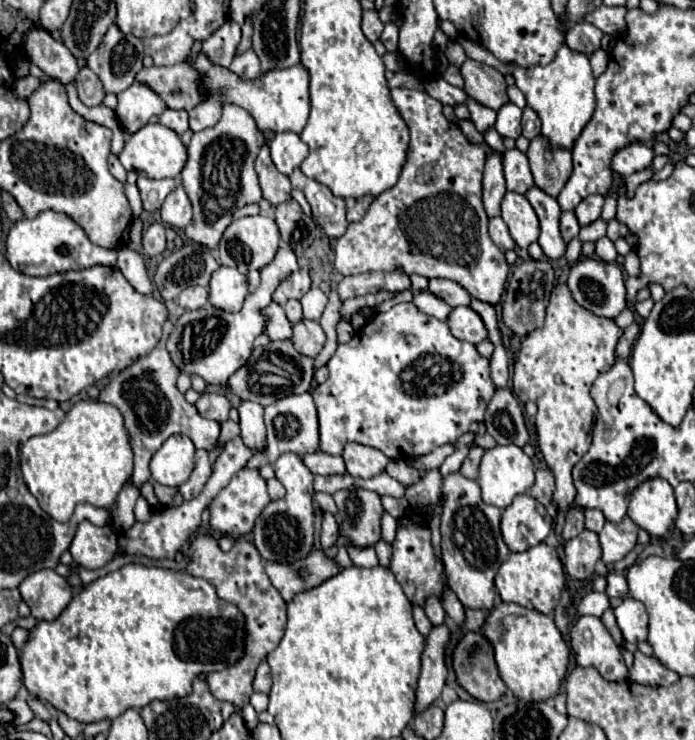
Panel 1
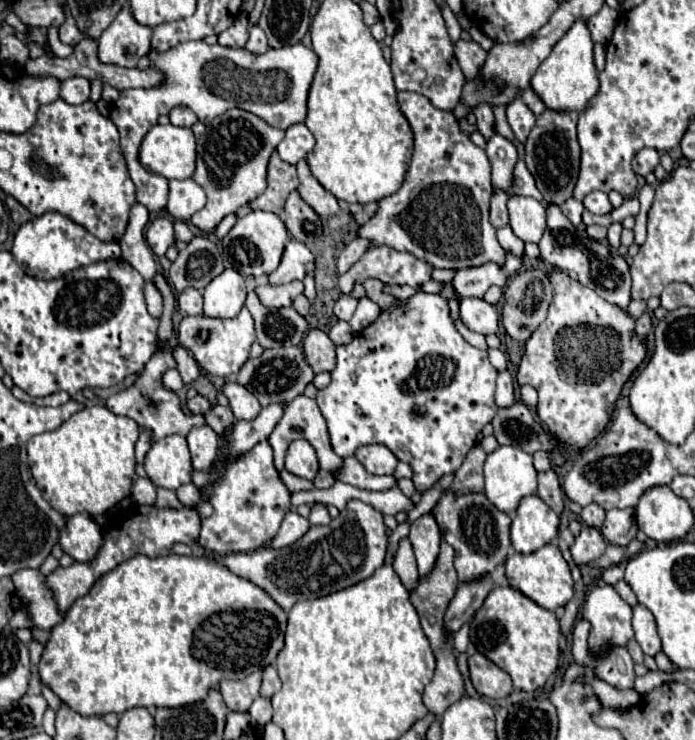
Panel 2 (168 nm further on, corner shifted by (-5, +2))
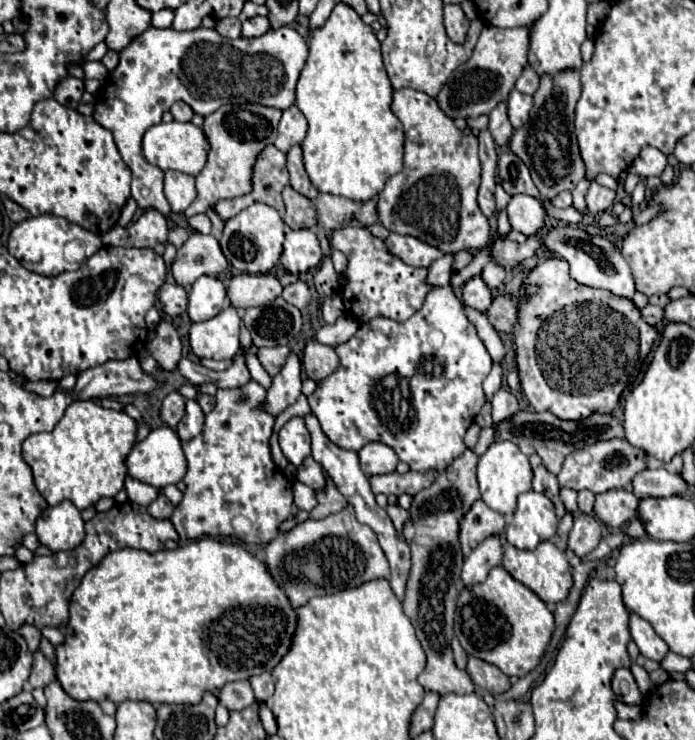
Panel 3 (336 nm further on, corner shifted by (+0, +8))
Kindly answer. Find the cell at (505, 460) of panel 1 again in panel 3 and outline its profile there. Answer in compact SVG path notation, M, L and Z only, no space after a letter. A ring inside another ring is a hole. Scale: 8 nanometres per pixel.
M496 440L478 462L478 482L480 482L480 494L482 500L496 512L510 516L516 510L516 498L522 492L528 492L532 488L532 468L528 462L528 456L516 448L512 442L500 442Z

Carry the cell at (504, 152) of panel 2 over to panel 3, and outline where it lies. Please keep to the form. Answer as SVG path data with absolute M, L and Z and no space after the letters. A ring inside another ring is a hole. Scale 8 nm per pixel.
M506 102L498 104L492 112L490 112L490 122L488 122L488 130L496 142L496 146L506 146L512 138L512 124L508 120L508 114L506 114Z

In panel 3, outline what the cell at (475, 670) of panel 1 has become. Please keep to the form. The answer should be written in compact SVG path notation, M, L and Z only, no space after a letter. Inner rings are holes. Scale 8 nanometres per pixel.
M470 656L466 672L476 686L488 690L490 694L502 694L510 688L510 678L504 672L500 672L496 666L492 666L480 658Z

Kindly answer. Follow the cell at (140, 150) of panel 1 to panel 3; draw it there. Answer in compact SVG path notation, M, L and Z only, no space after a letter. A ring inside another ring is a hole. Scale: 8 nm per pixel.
M176 120L160 122L146 130L142 140L142 154L150 164L158 166L160 170L178 170L178 172L196 176L206 164L208 142L202 128L194 126L192 122L176 122Z

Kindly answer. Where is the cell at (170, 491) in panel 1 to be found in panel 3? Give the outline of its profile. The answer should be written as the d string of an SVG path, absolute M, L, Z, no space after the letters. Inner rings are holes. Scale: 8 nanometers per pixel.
M160 492L158 498L148 506L148 512L154 518L170 518L172 516L172 510L174 510L174 504L164 496L164 492Z

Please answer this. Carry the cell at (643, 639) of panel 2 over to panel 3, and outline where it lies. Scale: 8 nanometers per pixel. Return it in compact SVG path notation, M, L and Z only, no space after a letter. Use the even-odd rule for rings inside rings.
M634 612L630 614L630 634L636 646L640 648L642 656L656 660L656 662L660 662L666 656L668 646L664 644L664 640L654 632L654 628L644 618L640 618Z

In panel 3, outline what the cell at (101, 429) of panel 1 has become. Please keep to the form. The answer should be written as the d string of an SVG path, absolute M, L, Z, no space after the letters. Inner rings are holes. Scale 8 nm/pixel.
M92 400L72 402L52 432L30 434L24 440L22 458L32 468L34 484L50 506L72 500L78 510L86 510L100 498L114 498L124 488L128 474L124 460L134 446L136 428L138 424L126 412L106 410Z

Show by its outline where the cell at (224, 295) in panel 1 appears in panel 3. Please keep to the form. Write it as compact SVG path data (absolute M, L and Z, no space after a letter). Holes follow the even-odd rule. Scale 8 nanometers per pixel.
M202 276L192 284L188 300L188 314L192 322L210 320L212 316L220 314L226 304L228 304L228 290L220 278Z

